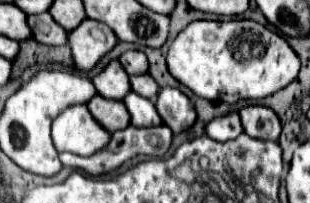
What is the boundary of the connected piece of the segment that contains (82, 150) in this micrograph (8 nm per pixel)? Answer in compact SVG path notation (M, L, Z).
M86 106L66 108L52 124L52 140L60 152L72 152L78 156L92 156L108 144L110 132L102 128Z

